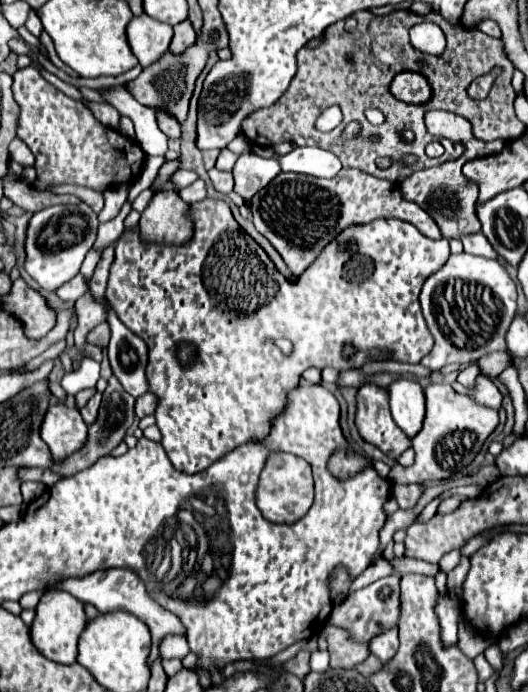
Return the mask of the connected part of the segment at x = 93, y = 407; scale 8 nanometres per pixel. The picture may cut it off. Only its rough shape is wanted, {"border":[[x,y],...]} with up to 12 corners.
{"border":[[100,393],[86,403],[80,411],[88,425],[98,417]]}

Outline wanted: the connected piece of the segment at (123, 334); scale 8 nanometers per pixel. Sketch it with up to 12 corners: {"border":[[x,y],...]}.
{"border":[[106,303],[114,375],[134,397],[148,393],[148,347]]}

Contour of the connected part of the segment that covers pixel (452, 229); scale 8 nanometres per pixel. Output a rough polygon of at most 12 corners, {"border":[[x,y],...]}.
{"border":[[464,141],[456,161],[408,175],[418,203],[446,239],[478,233],[478,185],[462,165],[500,153],[504,141]]}

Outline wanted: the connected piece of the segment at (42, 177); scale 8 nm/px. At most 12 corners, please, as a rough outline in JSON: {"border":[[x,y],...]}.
{"border":[[34,65],[14,73],[36,189],[136,181],[138,143]]}

